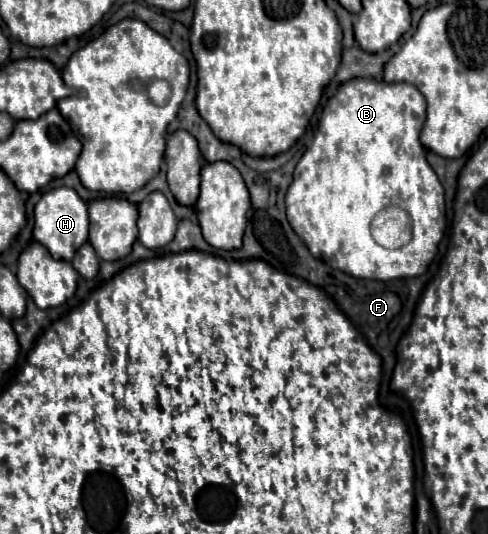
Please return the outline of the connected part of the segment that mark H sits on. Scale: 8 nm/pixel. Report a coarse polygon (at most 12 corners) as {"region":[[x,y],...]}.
{"region":[[52,188],[34,206],[32,236],[58,260],[88,240],[86,202]]}

